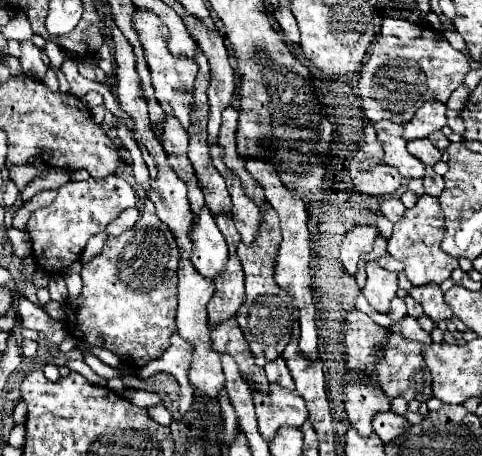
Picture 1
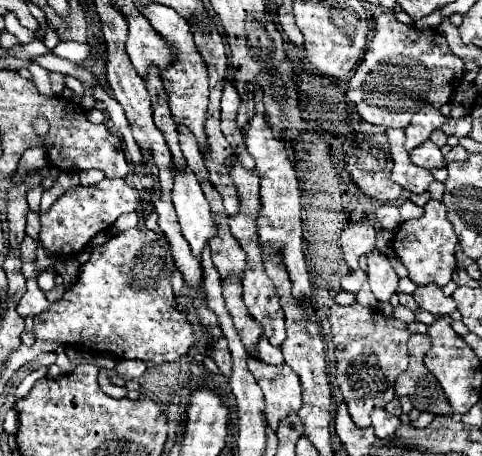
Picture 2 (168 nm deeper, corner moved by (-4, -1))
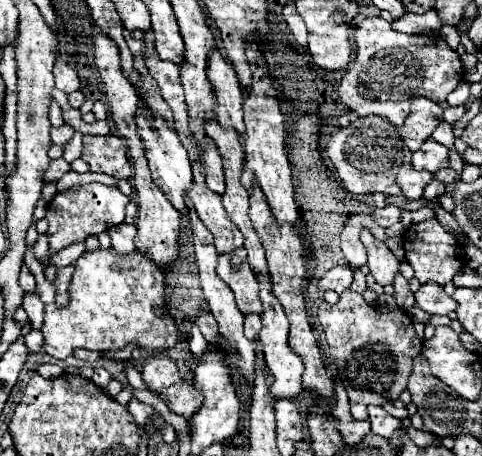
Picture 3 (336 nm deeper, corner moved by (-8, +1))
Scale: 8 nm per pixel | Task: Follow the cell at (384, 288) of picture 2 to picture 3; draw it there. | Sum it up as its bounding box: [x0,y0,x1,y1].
[362,231,398,285]

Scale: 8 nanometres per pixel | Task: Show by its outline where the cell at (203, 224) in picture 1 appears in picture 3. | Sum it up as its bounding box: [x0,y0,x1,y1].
[136,107,192,221]

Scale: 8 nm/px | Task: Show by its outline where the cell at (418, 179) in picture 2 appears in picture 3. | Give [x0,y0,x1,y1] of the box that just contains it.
[396,151,432,199]

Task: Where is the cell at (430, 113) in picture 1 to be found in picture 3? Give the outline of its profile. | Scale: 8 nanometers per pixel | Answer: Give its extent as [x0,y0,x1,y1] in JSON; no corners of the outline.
[402,97,442,151]

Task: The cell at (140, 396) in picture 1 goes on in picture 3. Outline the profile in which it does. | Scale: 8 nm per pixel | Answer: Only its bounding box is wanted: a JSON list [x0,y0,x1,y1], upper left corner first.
[92,367,112,389]

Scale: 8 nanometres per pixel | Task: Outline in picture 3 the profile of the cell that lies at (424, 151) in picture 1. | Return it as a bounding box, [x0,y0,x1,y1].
[412,137,448,173]

